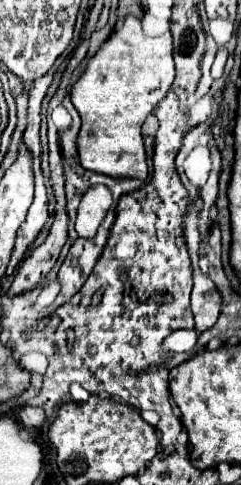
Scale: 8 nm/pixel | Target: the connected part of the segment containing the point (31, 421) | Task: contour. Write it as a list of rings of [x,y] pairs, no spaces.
[[[25,405],[21,411],[19,411],[19,419],[25,427],[41,427],[43,421],[45,421],[45,411],[41,407],[31,407],[31,405]]]

